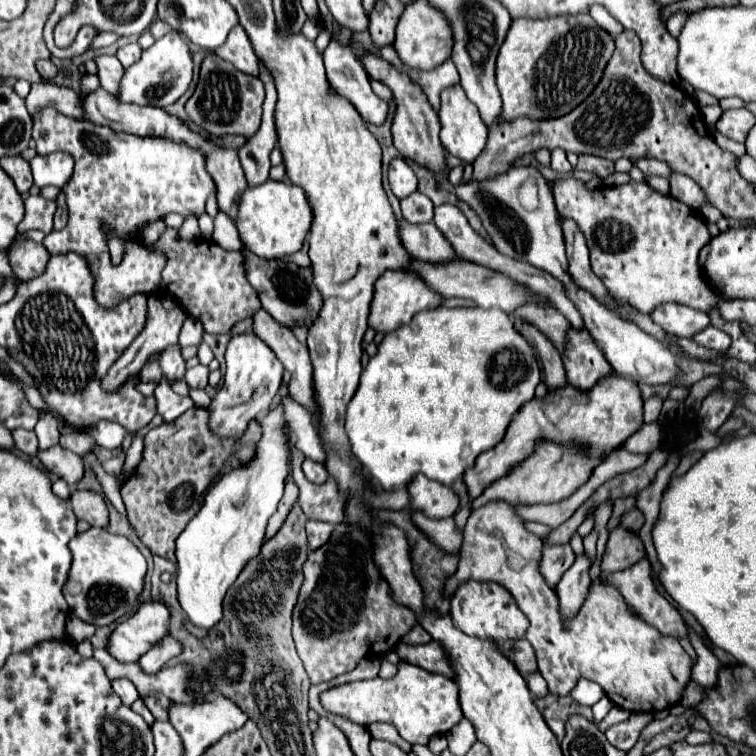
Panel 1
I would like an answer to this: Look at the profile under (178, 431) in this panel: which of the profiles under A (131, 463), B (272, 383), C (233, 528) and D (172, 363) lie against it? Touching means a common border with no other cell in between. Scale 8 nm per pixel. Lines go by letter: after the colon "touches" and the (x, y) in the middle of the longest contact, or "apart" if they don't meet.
A: touches (140, 459)
B: touches (225, 436)
C: touches (213, 484)
D: apart

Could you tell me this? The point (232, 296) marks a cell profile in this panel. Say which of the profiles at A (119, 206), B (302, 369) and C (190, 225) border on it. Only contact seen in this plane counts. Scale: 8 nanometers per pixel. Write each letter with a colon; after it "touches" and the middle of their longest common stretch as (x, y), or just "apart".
A: touches (165, 265)
B: touches (254, 311)
C: touches (185, 239)

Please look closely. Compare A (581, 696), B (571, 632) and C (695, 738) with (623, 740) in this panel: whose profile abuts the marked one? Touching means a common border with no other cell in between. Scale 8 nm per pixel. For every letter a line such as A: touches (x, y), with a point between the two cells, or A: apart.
A: apart
B: touches (643, 712)
C: apart

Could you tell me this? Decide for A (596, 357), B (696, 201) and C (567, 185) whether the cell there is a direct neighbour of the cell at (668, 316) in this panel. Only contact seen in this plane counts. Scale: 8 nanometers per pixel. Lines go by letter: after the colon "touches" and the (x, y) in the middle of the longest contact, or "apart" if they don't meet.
A: apart
B: apart
C: touches (678, 303)

